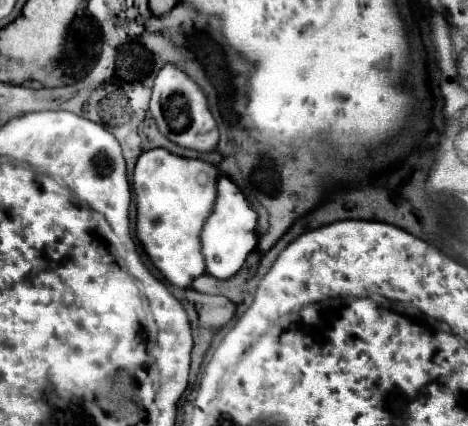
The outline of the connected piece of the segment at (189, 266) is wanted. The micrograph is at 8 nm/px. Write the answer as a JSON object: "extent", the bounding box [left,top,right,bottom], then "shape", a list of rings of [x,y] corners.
{"extent":[133,148,217,288],"shape":[[[165,148],[147,150],[137,160],[133,172],[133,190],[137,202],[135,232],[151,262],[171,284],[179,288],[189,288],[191,282],[205,272],[201,230],[213,210],[217,180],[217,166],[195,158],[175,156]]]}

